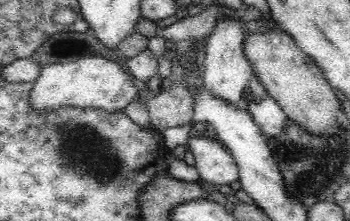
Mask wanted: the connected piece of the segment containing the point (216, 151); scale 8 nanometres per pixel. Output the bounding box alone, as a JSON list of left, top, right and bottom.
[186,135,239,185]

